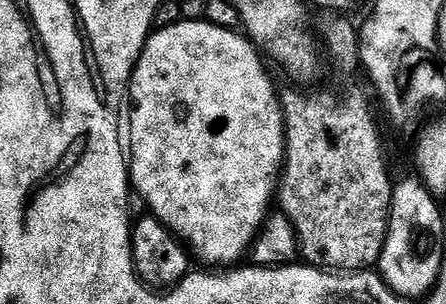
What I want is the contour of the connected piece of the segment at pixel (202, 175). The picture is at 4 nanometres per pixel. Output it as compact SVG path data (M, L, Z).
M181 20L165 30L157 29L149 37L136 61L136 71L132 73L130 83L130 106L132 115L126 118L126 134L132 137L130 142L130 182L135 193L144 201L151 217L157 218L168 227L193 255L196 254L208 268L228 268L239 263L240 257L249 253L250 247L270 213L274 195L278 190L278 179L284 165L284 111L278 97L278 90L272 87L264 66L260 63L261 53L243 33L235 34L224 26L215 26L209 20Z

